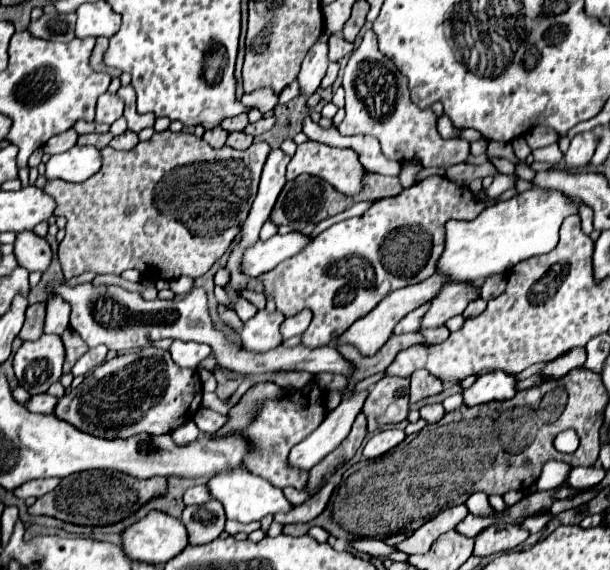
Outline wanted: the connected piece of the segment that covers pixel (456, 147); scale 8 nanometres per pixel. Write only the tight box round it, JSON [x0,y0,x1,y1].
[338,29,470,167]

